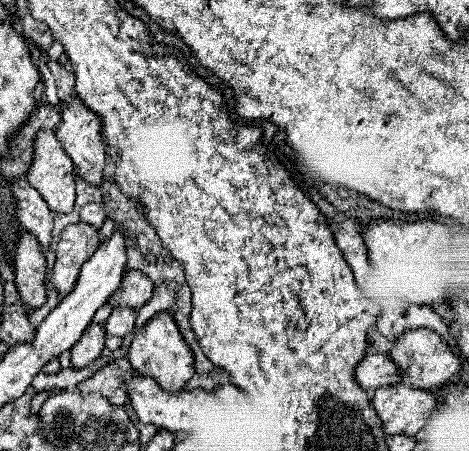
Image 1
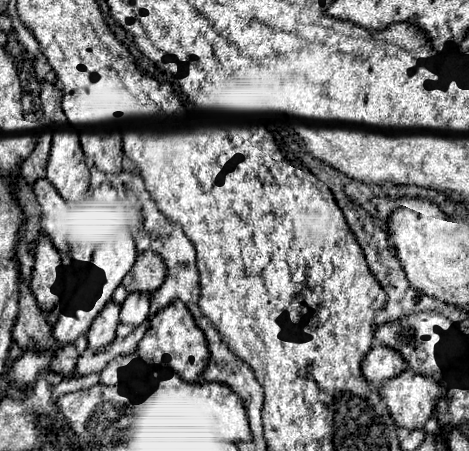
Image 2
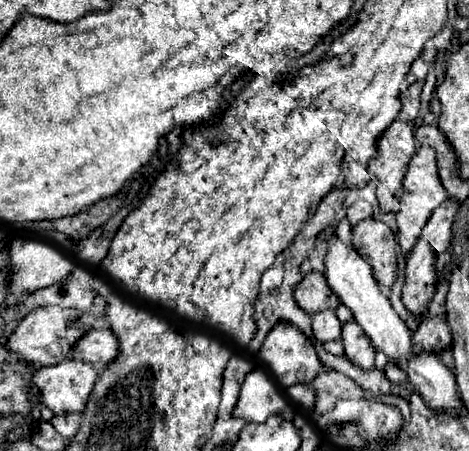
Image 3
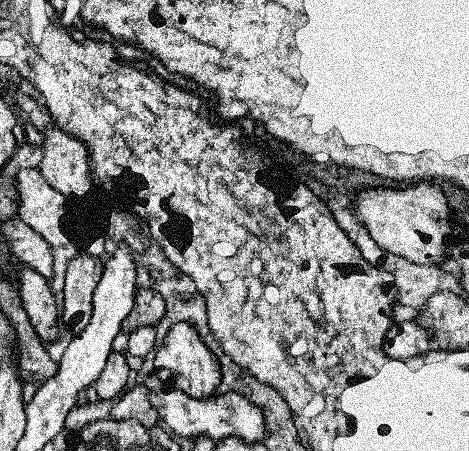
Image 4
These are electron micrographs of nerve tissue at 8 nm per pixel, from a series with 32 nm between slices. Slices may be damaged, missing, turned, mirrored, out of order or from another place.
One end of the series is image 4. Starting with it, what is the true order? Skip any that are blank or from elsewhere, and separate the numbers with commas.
4, 1, 3, 2

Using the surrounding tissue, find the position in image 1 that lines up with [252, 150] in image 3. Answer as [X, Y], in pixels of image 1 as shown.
[197, 148]

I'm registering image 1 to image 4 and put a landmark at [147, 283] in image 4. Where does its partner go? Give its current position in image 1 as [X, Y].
[138, 265]

